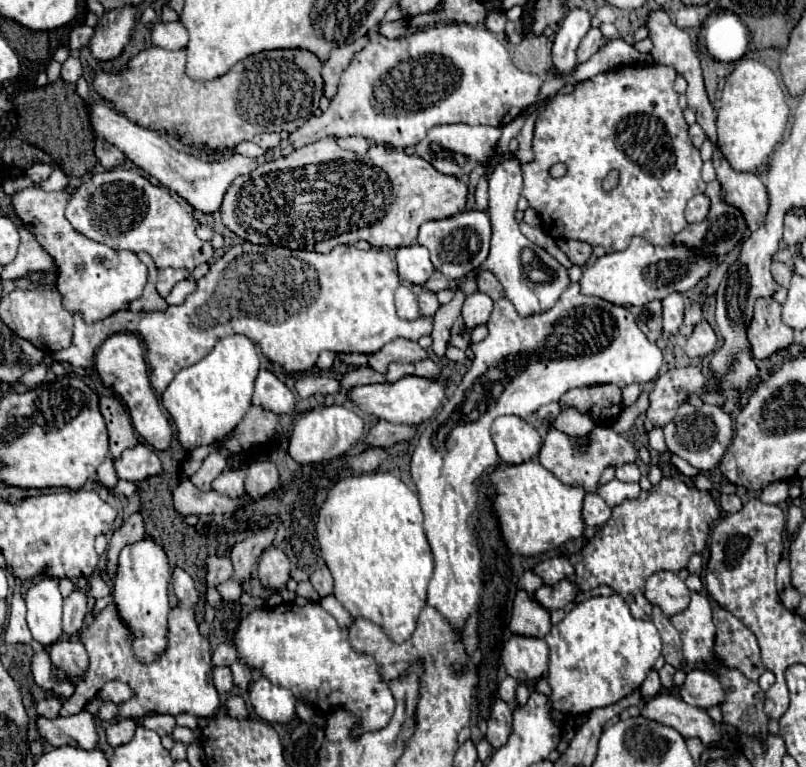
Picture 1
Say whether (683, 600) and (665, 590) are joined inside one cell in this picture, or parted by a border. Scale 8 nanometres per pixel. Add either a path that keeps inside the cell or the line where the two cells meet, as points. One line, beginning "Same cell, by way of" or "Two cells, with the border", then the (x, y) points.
Same cell, by way of (667, 600), (662, 590)

